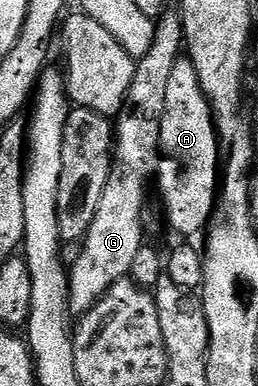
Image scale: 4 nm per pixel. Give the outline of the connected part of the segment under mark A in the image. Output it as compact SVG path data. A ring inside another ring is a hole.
M181 57L170 73L159 127L159 147L162 158L157 167L156 186L169 225L186 237L203 234L211 222L218 198L219 136L197 70L187 57Z

